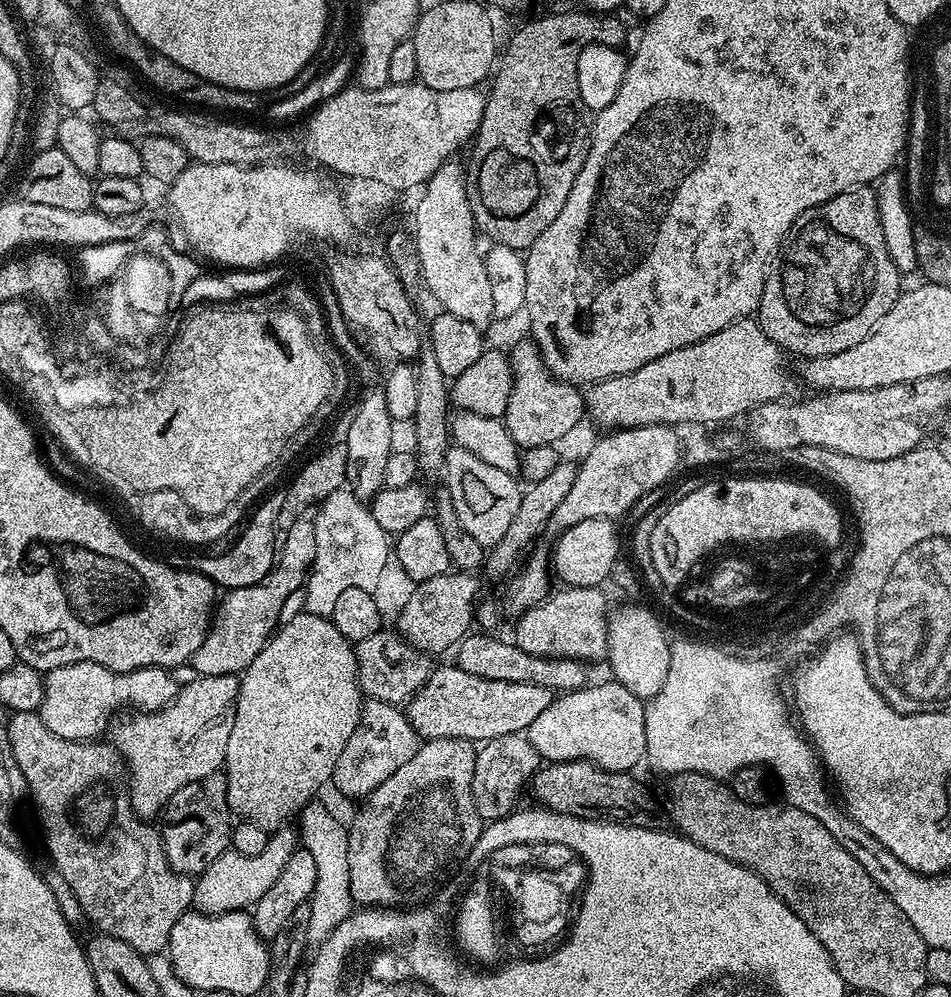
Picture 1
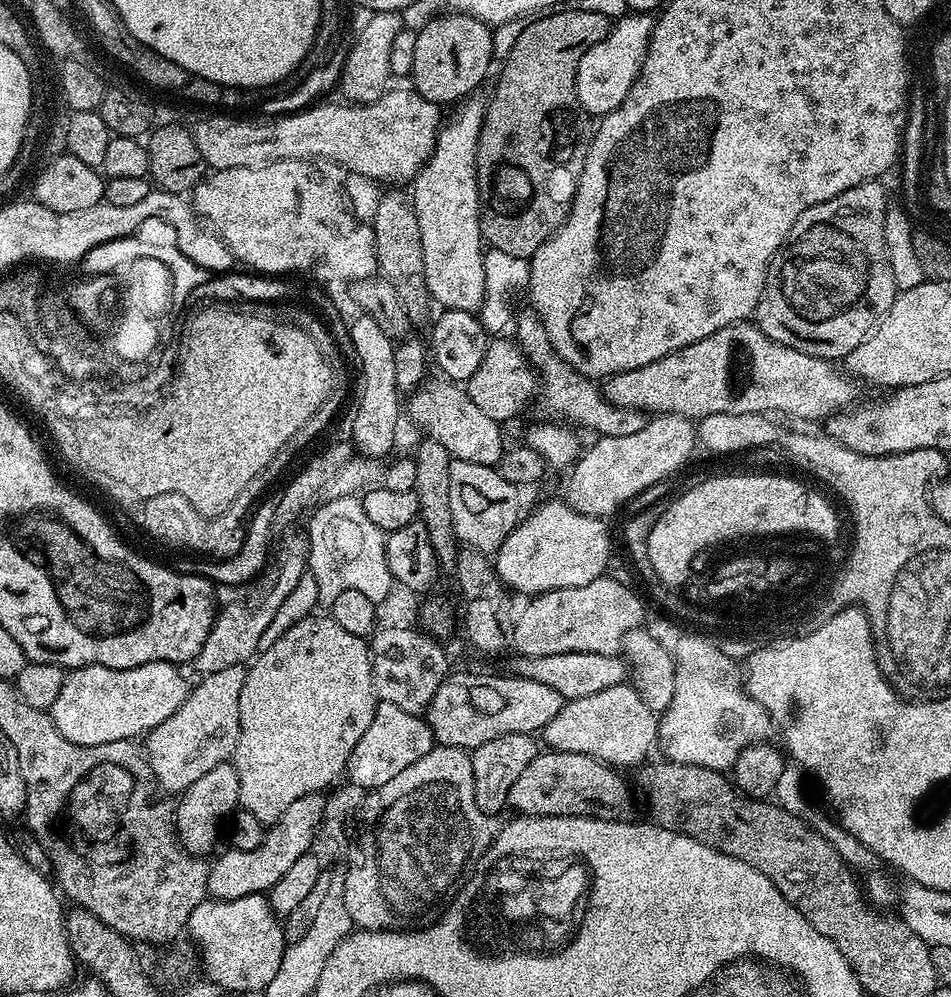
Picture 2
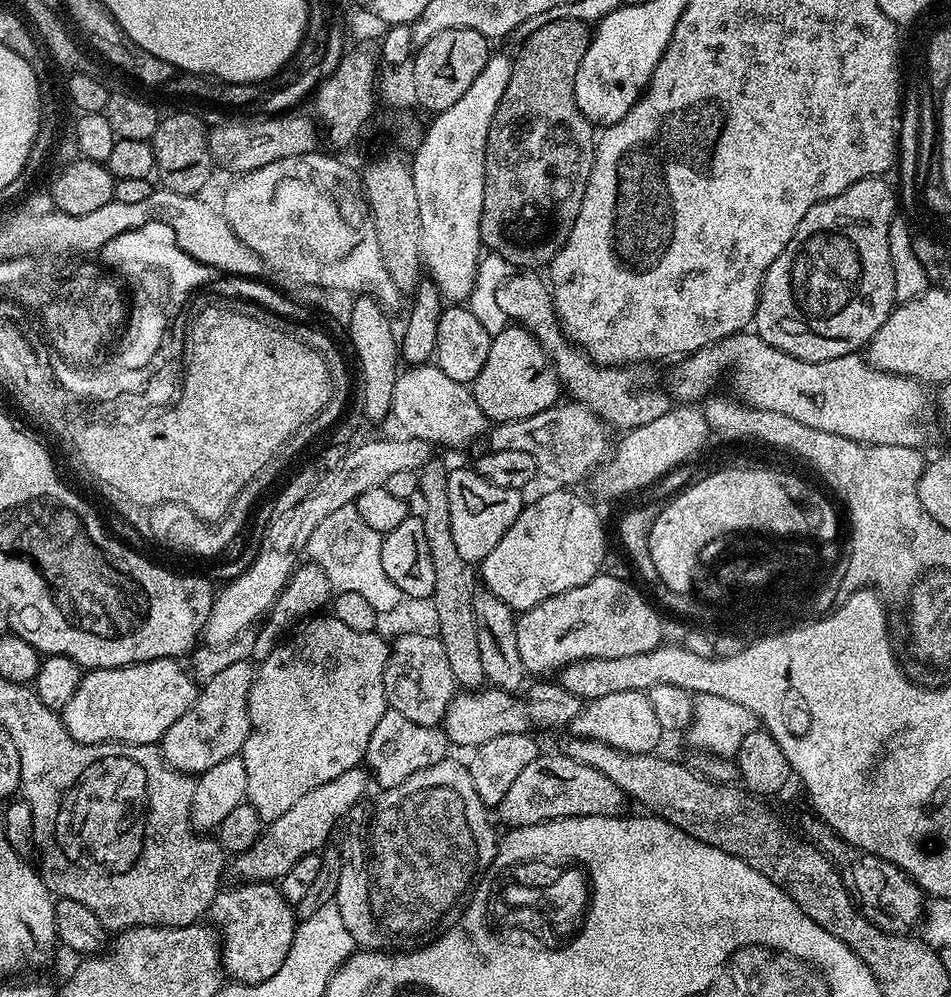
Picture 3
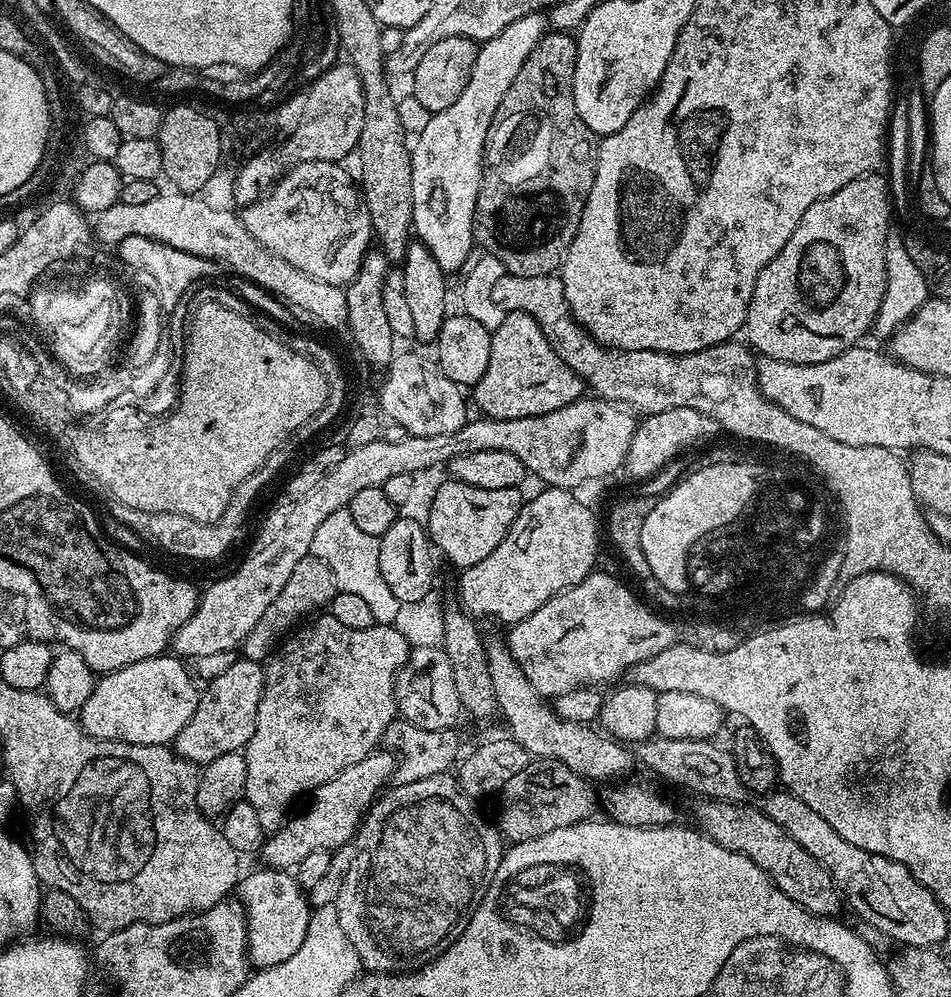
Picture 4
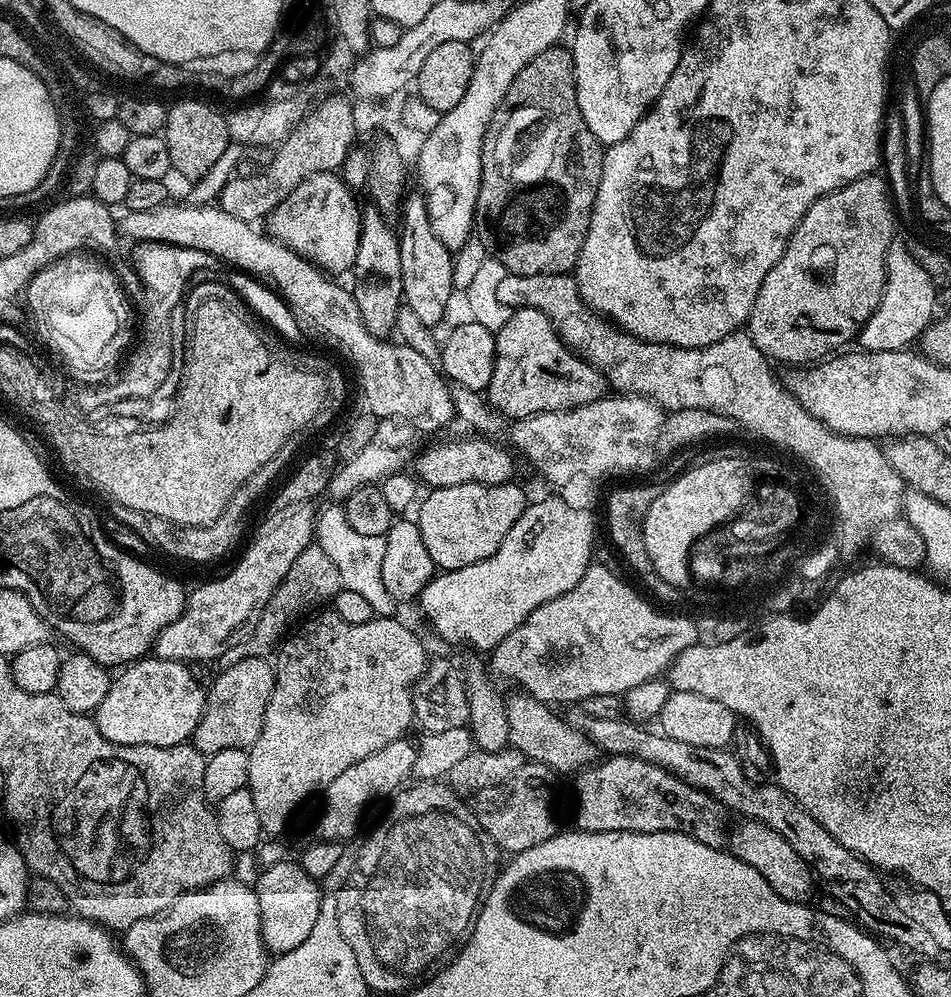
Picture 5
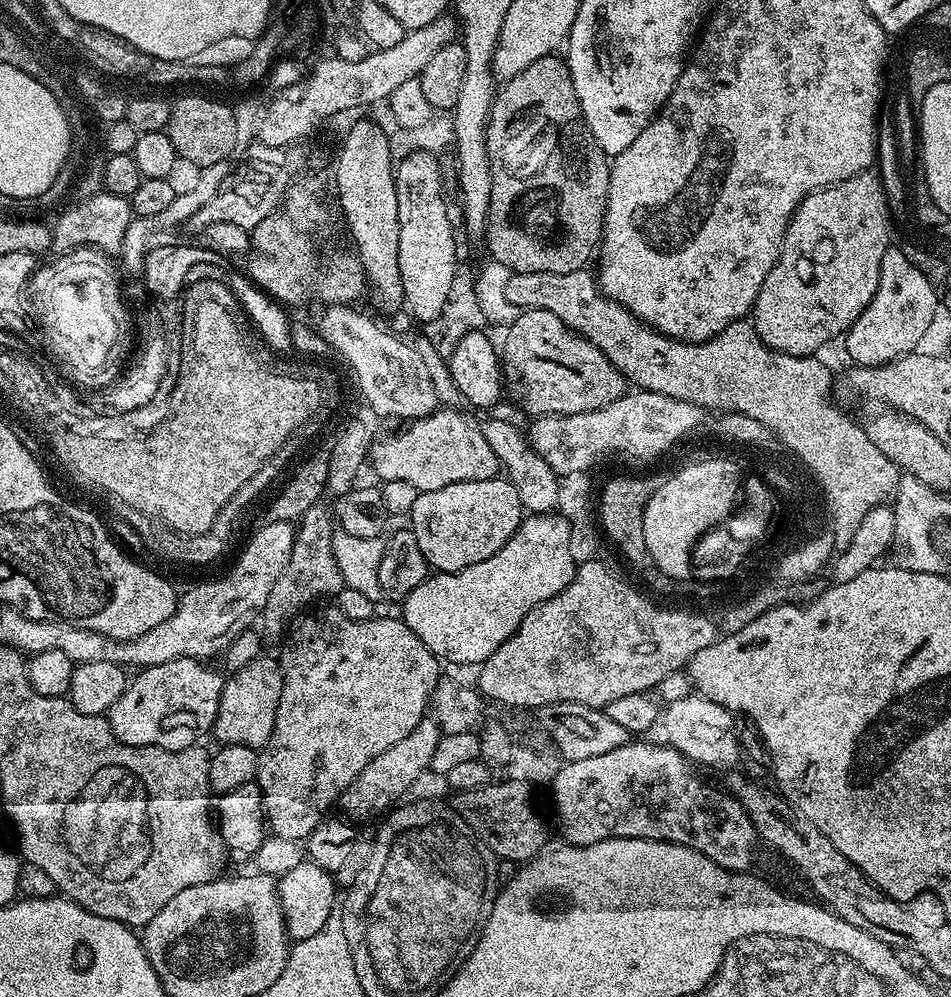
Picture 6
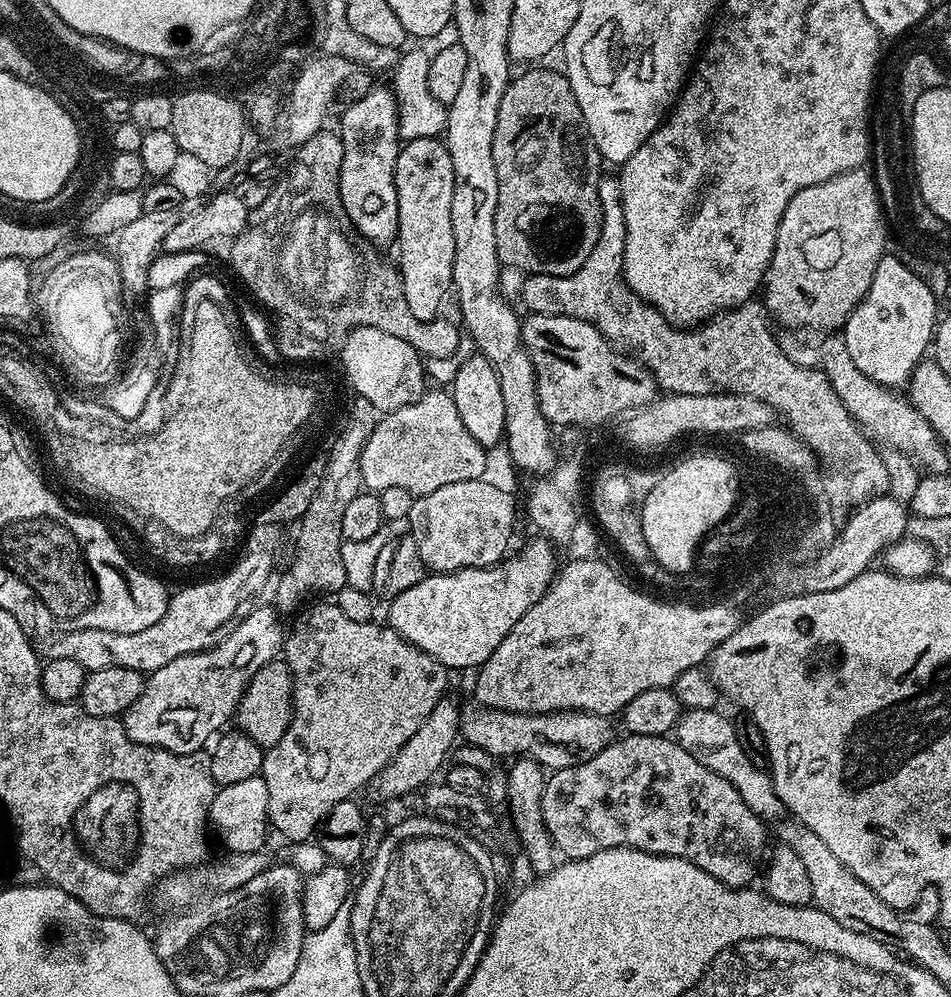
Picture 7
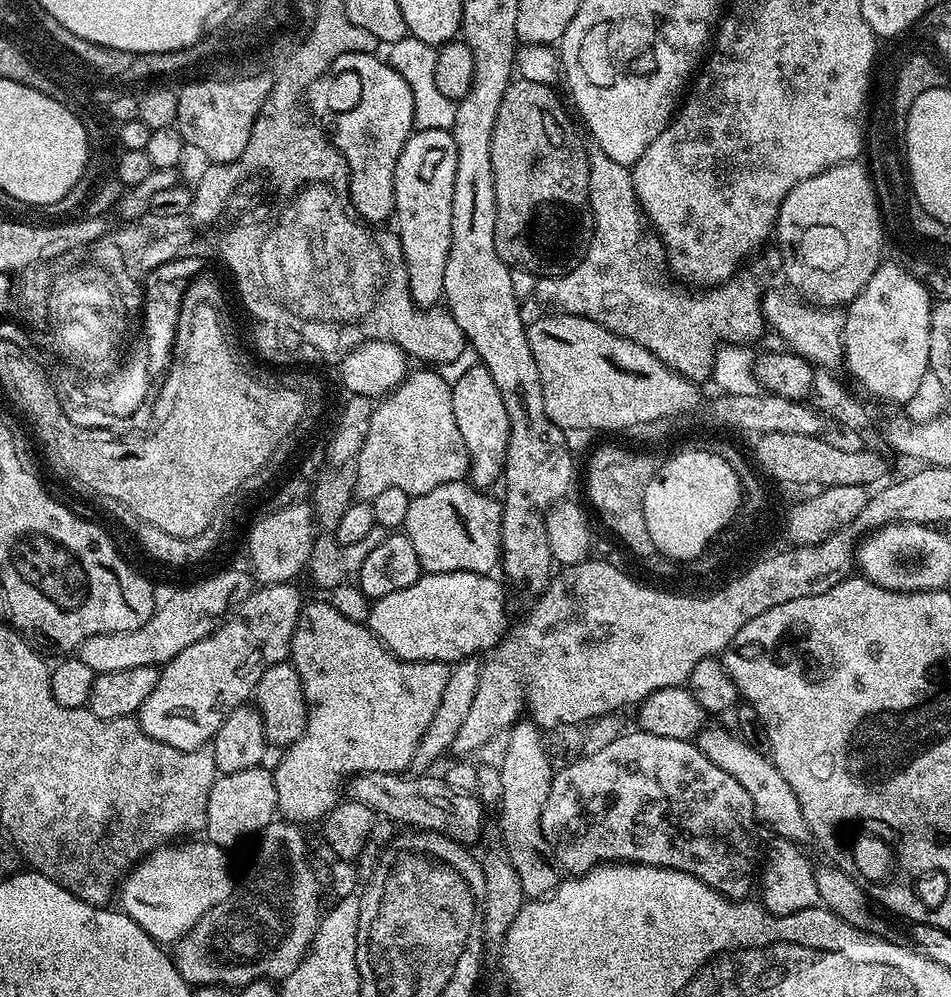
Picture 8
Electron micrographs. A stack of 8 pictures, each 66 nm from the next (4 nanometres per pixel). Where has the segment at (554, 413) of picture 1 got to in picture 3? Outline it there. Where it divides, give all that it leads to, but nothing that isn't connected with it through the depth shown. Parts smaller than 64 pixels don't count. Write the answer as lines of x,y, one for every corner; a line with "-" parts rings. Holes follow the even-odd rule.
515,274
502,281
497,288
497,302
509,321
525,328
536,339
546,358
554,366
556,376
560,379
563,391
568,392
573,401
584,404
591,412
613,429
627,430
646,426
654,418
662,418
670,407
667,391
655,392
652,388
643,388
644,376
632,366
608,368
605,364
596,364
587,352
580,351
566,333
560,329
556,319
556,307
552,301
551,287
543,275

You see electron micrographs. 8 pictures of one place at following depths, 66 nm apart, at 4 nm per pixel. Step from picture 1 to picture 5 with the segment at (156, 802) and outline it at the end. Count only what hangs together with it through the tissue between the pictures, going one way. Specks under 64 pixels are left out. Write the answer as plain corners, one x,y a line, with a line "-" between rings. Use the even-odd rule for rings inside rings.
241,655
239,659
229,668
222,669
212,685
207,685
204,713
191,738
191,743
205,757
213,756
218,750
247,750
258,738
258,734
262,734
266,706
274,694
276,669
271,659
262,656

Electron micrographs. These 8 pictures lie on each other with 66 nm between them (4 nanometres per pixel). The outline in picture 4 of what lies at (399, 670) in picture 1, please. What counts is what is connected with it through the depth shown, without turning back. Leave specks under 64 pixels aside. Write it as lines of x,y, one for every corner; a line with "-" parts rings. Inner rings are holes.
418,645
409,651
408,661
396,674
395,700
397,713
422,730
442,730
457,723
462,707
450,660
442,647

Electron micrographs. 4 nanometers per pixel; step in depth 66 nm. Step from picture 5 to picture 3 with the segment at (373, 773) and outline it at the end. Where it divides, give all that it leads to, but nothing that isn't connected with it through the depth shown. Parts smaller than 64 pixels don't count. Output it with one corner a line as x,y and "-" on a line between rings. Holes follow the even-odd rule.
357,766
346,770
346,774
338,774
338,778
330,778
330,782
322,782
322,786
314,786
314,790
306,790
302,798
297,798
282,814
282,818
271,821
261,831
260,840
250,846
250,850
239,853
236,860
231,861
230,872
240,882
267,880
278,882
294,866
294,862
302,862
302,858
319,853
324,843
332,836
332,827
355,806
356,800
364,796
370,785
370,776
363,767

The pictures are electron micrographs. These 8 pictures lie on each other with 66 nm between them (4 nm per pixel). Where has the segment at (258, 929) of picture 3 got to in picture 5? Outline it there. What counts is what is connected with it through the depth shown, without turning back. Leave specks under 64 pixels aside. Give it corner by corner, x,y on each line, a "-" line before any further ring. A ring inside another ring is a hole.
285,858
263,869
260,877
254,881
258,910
262,914
262,938
269,953
279,954
294,950
300,945
318,922
318,910
322,899
321,885
299,863

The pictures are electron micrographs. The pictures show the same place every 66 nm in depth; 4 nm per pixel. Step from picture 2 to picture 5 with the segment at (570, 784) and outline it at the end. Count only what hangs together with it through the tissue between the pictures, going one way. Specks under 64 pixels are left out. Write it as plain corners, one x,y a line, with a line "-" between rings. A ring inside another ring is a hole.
528,762
506,782
490,786
475,796
470,804
472,813
497,849
515,854
530,850
530,846
538,846
538,842
546,842
546,838
556,835
556,780
557,773
546,765

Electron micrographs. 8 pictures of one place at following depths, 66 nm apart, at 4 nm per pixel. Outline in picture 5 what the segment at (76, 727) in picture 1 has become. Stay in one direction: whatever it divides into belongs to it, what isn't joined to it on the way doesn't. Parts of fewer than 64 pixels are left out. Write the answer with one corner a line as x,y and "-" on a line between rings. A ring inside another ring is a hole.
141,658
125,667
121,676
112,681
106,698
95,710
94,719
102,738
115,744
149,744
169,748
175,744
191,741
194,730
204,713
205,689
200,688
196,676
187,663
178,660
157,660

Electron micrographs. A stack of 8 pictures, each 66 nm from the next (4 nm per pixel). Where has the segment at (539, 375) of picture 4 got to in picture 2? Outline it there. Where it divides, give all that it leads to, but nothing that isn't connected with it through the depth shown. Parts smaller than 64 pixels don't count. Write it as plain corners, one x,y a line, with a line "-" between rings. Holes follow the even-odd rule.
504,338
489,339
486,354
482,354
482,363
466,381
466,391
470,402
474,402
478,410
497,422
505,422
504,420
514,419
527,406
528,399
537,395
538,377
532,361
525,358
515,339
500,339

